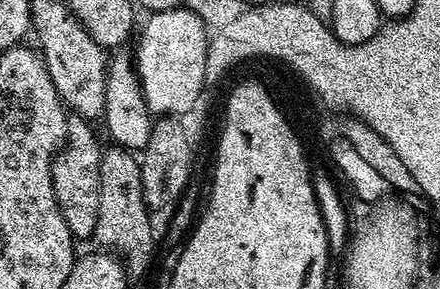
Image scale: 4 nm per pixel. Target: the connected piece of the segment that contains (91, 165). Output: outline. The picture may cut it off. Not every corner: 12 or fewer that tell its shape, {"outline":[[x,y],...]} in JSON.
{"outline":[[75,115],[52,158],[52,186],[73,238],[94,238],[102,145]]}

